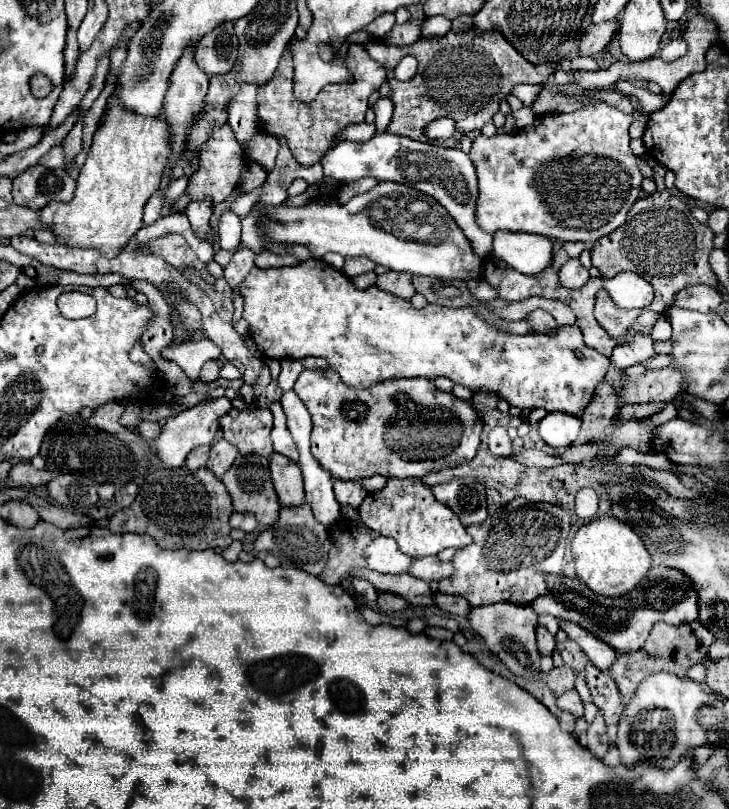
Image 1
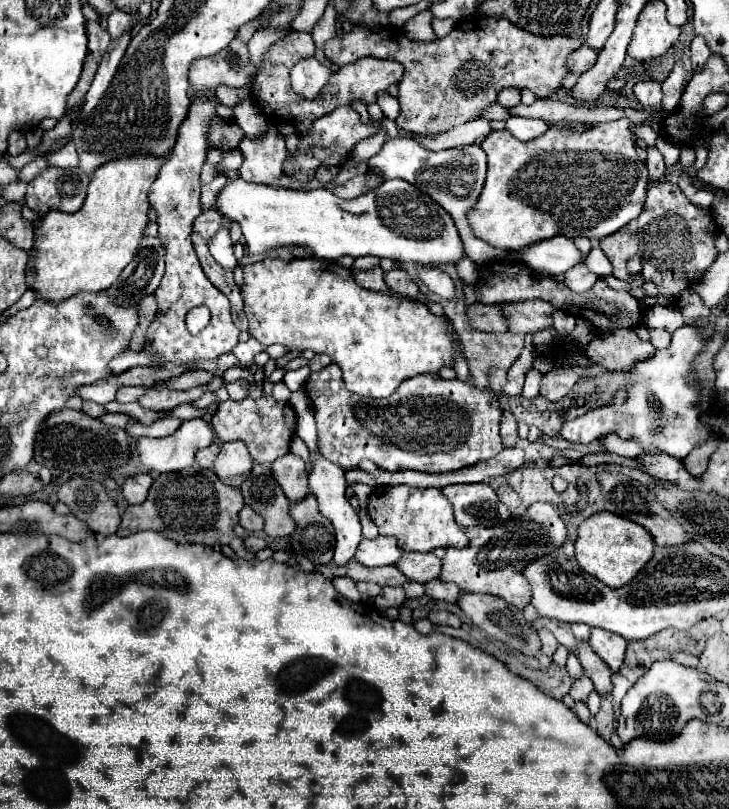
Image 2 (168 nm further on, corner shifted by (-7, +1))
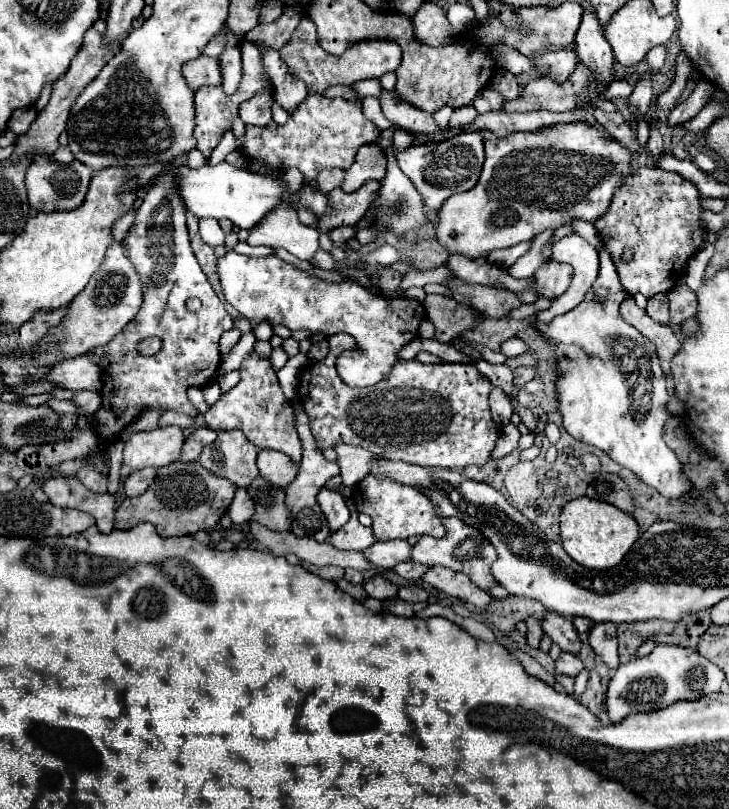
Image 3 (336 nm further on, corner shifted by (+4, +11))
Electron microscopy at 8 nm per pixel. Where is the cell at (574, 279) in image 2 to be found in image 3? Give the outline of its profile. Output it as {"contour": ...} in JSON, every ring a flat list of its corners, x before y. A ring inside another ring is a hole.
{"contour":[[555,259,545,261,533,275,535,287,519,291,519,299,527,305,535,303,539,297,541,299,557,299,567,291,573,279,573,269,567,263,559,263]]}

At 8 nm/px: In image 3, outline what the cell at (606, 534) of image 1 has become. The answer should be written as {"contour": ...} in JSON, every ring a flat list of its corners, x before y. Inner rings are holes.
{"contour":[[579,497,563,507,559,535,561,535,563,549,579,565,589,569,609,569,615,567,623,559,623,555,631,549,631,545,637,541,639,525,629,513,615,509,615,505,611,503]]}

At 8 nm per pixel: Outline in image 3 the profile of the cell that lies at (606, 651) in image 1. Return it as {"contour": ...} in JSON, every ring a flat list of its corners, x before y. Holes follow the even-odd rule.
{"contour":[[611,623,593,625,589,631,589,643,591,643,593,651,607,663,607,667,611,667,611,669,619,667,615,625,611,625]]}

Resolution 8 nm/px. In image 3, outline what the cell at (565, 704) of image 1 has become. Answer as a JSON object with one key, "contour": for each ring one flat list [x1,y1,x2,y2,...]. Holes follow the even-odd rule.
{"contour":[[563,651,563,653,559,655,559,659,555,661,555,671,557,671,557,673,565,673,565,675,575,677,581,669,583,669,581,659,579,659,577,655,573,655,573,653,567,653,567,651]]}

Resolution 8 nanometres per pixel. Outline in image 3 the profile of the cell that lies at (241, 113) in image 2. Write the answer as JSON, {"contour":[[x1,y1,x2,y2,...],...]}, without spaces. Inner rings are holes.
{"contour":[[227,31,225,49,219,55,219,67,223,71,223,89,225,93,235,93,241,81,241,41,235,33]]}

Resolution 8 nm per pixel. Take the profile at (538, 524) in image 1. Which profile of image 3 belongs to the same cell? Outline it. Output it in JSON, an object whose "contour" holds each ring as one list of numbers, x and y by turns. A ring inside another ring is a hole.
{"contour":[[447,517,443,519,443,527,447,529,447,533,441,537,441,539,435,539,435,537,429,537,429,535,423,535,411,549,411,559,413,561,419,561,423,565,443,565,443,567,449,567,453,571,459,571,459,573,465,573,477,587,481,589,489,589,493,585,497,585,497,581,493,579,489,567,491,563,497,559,495,555,495,549,493,545,477,531,477,529,471,529,469,525,465,525,461,519,457,517]]}

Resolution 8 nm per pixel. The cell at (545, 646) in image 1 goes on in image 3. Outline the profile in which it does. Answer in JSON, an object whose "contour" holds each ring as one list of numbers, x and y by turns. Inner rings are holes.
{"contour":[[527,617,525,623,527,623,527,643,529,643,529,647,539,647,539,641,543,637,543,629,541,629,539,619]]}

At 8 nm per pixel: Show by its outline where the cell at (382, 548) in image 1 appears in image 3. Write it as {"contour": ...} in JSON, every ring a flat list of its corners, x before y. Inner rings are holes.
{"contour":[[355,513,347,521,347,525,343,525,343,529,337,529,329,537,329,543,341,551,363,551,363,549,371,547,375,541,377,539,373,537,373,531,369,527,363,527,357,521]]}

